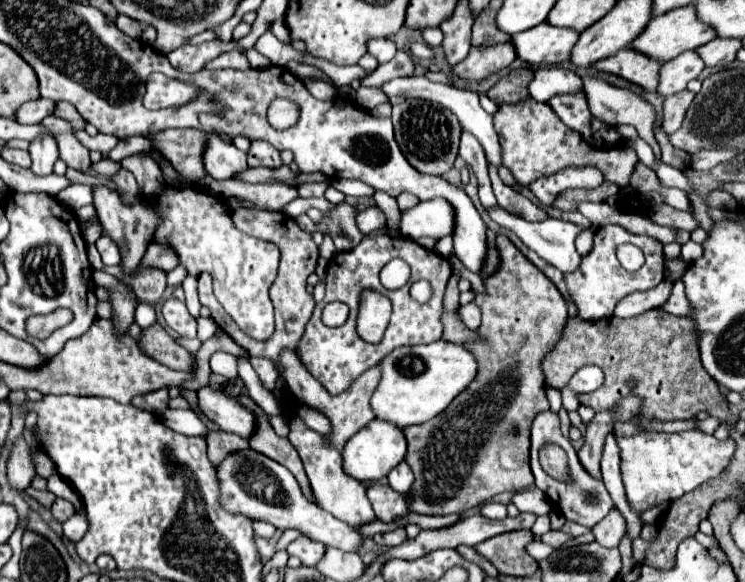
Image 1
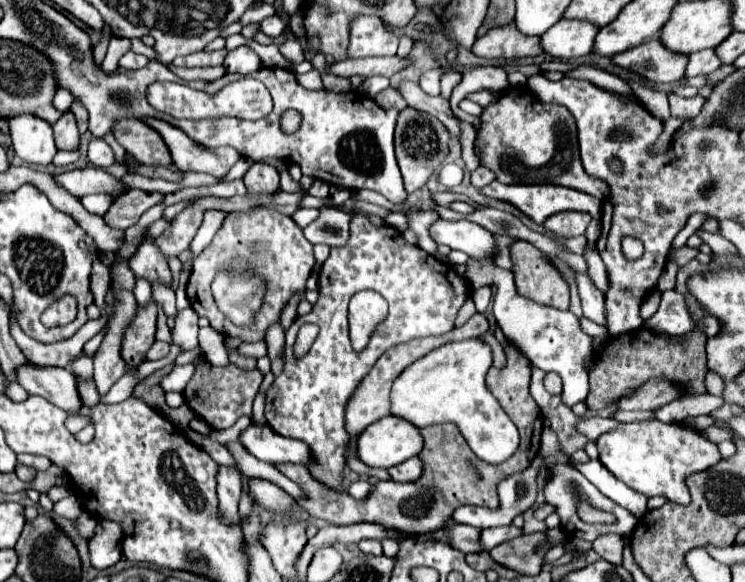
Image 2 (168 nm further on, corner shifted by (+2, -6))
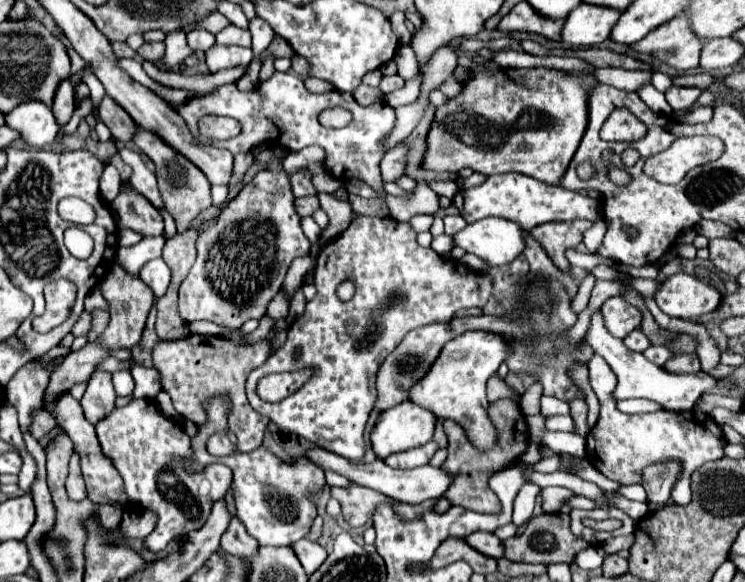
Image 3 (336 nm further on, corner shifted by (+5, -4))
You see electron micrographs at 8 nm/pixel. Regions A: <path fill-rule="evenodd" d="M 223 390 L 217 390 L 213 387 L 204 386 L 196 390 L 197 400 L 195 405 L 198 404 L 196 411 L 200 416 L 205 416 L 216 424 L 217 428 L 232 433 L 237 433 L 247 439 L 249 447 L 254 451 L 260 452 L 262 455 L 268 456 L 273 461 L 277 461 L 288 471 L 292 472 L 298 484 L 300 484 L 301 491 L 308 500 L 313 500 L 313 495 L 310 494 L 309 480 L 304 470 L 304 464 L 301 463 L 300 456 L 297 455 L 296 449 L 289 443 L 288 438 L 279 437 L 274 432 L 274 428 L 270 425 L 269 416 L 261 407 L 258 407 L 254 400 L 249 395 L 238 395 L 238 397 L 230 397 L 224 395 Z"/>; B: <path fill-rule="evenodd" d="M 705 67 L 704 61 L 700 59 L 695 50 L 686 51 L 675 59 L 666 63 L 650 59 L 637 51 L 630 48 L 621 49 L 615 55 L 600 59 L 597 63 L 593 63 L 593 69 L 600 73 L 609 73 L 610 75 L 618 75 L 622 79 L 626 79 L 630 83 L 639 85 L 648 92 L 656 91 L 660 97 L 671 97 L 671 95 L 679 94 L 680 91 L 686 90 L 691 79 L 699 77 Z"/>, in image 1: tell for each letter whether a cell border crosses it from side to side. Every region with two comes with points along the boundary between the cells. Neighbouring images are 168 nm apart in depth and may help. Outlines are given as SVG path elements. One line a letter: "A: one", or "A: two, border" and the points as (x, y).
A: two, border (235, 398), (254, 416), (254, 429), (247, 440)
B: two, border (663, 64), (658, 70), (658, 82), (655, 90)

